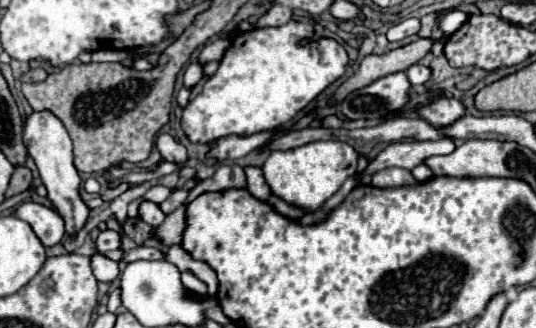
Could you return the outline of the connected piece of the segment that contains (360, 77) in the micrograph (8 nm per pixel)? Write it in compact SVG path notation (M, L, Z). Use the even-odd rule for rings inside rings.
M419 37L417 41L403 45L403 47L397 47L397 49L391 49L387 53L381 53L381 55L373 53L373 55L363 57L361 67L337 89L335 99L343 101L345 95L349 95L351 91L361 89L361 87L365 87L365 85L373 83L375 79L381 79L389 73L405 71L409 65L419 63L431 51L433 43L435 43L435 39Z

